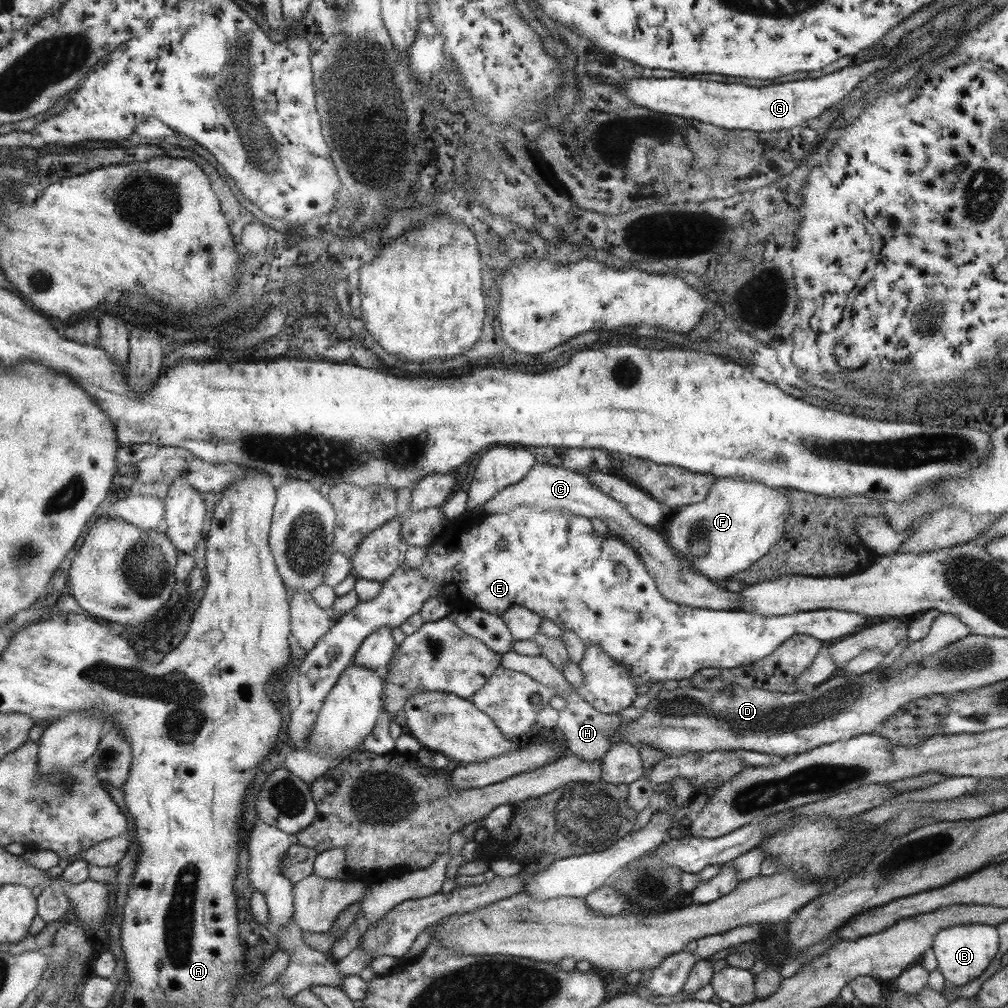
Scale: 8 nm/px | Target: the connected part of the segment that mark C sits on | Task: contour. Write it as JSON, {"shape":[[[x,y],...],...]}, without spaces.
{"shape":[[[536,463],[520,482],[503,488],[494,494],[488,502],[482,503],[482,506],[473,510],[468,510],[466,514],[470,514],[470,518],[488,517],[492,514],[508,512],[517,506],[534,506],[543,510],[556,510],[588,519],[599,518],[606,524],[613,537],[626,541],[639,554],[639,557],[646,563],[647,572],[654,577],[659,592],[668,601],[674,601],[676,604],[690,608],[739,610],[740,600],[742,600],[740,594],[726,590],[722,584],[715,583],[707,576],[694,572],[689,565],[686,566],[658,532],[654,532],[652,528],[646,527],[638,520],[634,520],[628,510],[619,502],[594,488],[590,479],[583,473]]]}

